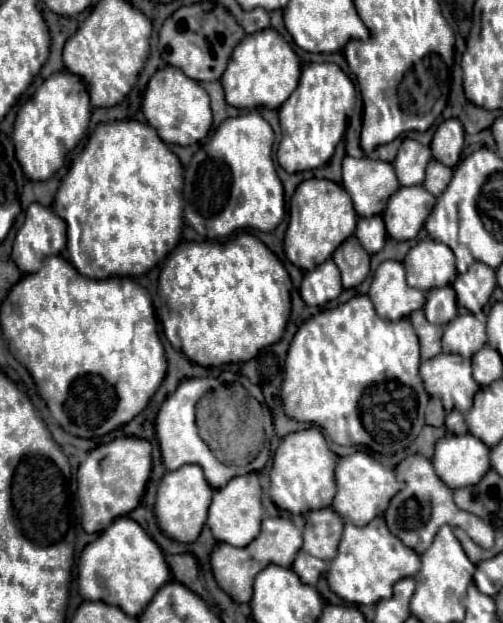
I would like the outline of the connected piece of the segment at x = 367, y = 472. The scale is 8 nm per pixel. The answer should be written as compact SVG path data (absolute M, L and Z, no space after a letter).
M355 452L351 456L341 458L335 470L335 478L337 494L333 498L333 510L337 510L337 514L341 514L345 522L351 522L355 526L365 526L373 518L381 516L387 510L393 494L401 490L401 482L397 482L395 472L391 468L385 468L365 452Z

